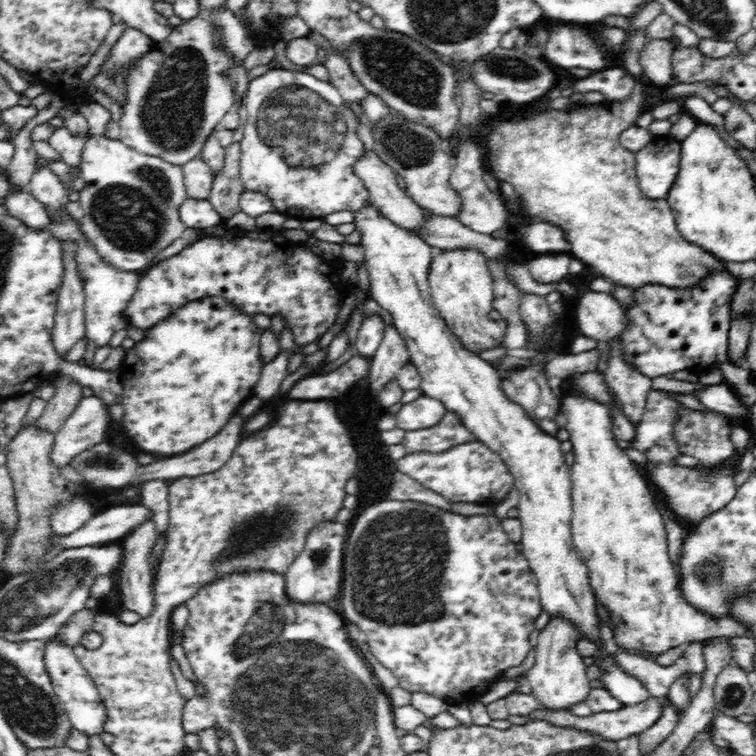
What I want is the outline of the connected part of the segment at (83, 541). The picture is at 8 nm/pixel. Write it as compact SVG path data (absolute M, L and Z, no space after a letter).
M141 502L116 505L102 514L95 514L82 528L68 536L54 535L51 546L66 550L111 544L113 540L128 535L145 520L151 520L151 510Z

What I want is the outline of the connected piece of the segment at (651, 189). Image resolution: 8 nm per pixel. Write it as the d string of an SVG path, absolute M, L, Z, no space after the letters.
M668 134L653 137L644 148L635 152L635 171L639 180L639 187L644 196L649 199L665 199L668 191L673 187L674 180L680 170L681 141L677 141Z

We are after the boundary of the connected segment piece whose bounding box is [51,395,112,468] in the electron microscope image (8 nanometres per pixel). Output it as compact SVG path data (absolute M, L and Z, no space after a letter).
M97 396L82 397L74 412L55 432L51 461L62 468L80 452L106 442L110 430L109 409Z

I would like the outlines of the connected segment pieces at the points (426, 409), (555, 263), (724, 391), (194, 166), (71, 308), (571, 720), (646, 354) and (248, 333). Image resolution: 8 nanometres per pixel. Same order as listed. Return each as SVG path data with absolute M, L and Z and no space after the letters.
M422 394L412 402L402 405L394 418L398 428L406 431L422 430L438 424L447 411L442 401Z
M569 254L534 255L527 260L530 274L539 284L565 282L572 257Z
M722 382L715 385L704 385L693 395L710 411L724 413L727 417L737 416L744 419L750 411L728 383Z
M196 156L184 164L183 177L188 198L209 200L214 176L210 167L200 156Z
M62 242L64 278L57 296L55 323L52 329L53 346L60 357L85 336L84 300L85 291L79 276L75 242Z
M652 696L649 700L640 704L625 706L621 710L614 712L597 712L592 716L586 716L581 718L580 716L574 716L569 710L546 710L540 708L538 711L532 711L528 718L533 721L544 720L552 725L558 727L568 727L568 729L578 729L578 731L588 731L600 739L608 741L618 741L623 738L640 735L644 730L651 728L658 718L662 716L662 710L664 710L664 698L658 696Z
M720 270L704 278L692 288L668 288L660 284L648 284L634 290L631 305L623 305L627 312L627 327L619 334L624 357L628 358L628 365L641 372L648 378L671 375L678 370L695 370L697 374L704 374L710 368L718 369L718 364L730 362L728 355L728 330L732 322L730 300L737 292L738 279L728 270Z
M204 296L154 324L145 331L142 342L126 350L118 369L124 387L121 425L126 436L136 441L150 458L180 455L206 442L225 427L248 397L254 396L254 386L264 366L260 355L260 337L264 330L254 324L252 314L237 310L221 296Z

